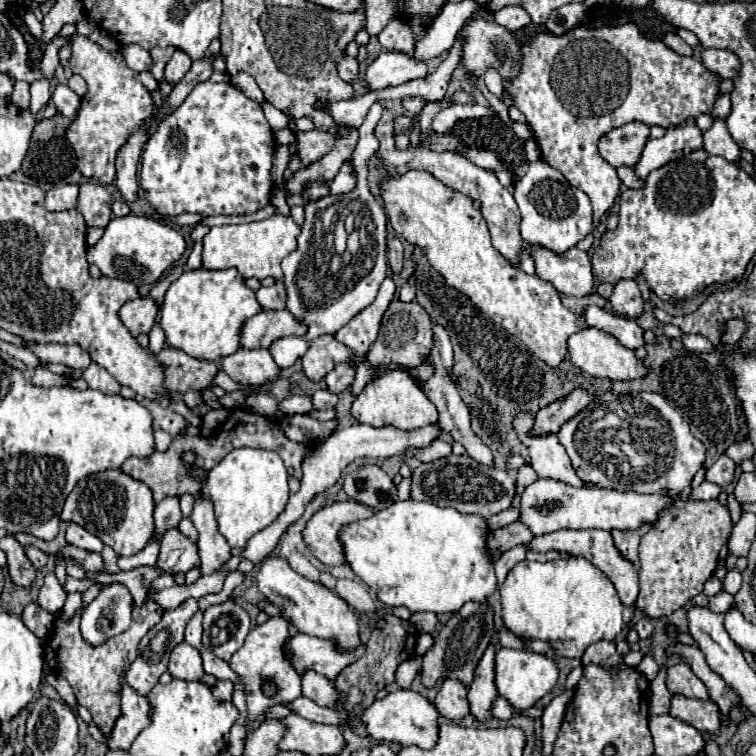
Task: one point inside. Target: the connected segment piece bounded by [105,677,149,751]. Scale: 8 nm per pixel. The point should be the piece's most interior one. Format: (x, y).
(134, 708)

